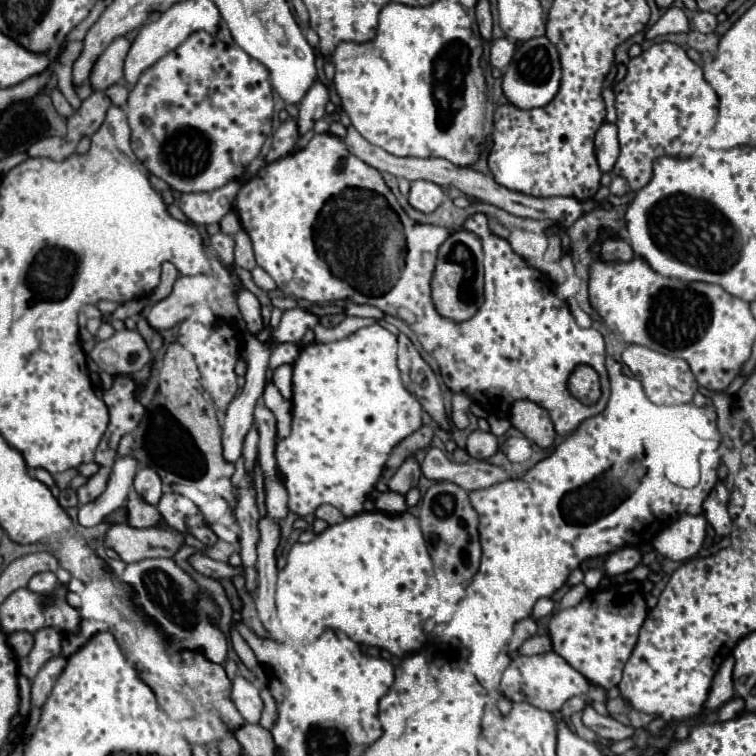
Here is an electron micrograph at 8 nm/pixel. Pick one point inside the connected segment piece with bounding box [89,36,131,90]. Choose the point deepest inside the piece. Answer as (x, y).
(108, 70)

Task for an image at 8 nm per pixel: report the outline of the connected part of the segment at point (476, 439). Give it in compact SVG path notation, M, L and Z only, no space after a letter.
M475 430L467 438L467 452L473 460L487 460L497 452L497 438L491 432Z

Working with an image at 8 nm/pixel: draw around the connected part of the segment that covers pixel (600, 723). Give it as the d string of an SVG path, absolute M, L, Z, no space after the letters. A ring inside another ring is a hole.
M587 706L583 710L583 724L593 730L601 740L627 740L633 738L635 728L633 726L625 726L617 720L613 720L611 716L599 716L591 706Z

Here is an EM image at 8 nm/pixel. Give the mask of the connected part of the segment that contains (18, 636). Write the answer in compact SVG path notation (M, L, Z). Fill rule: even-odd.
M13 632L9 634L9 646L15 650L17 658L25 658L33 648L33 634L29 632Z

